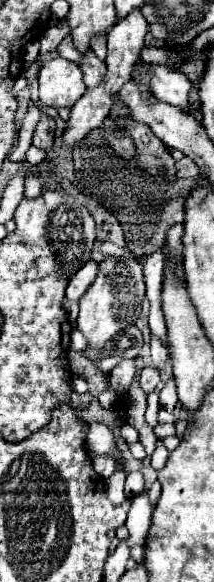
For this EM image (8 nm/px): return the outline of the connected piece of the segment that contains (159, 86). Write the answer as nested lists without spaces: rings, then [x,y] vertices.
[[[149,65],[149,67],[153,67],[153,79],[151,79],[153,95],[165,103],[171,103],[173,107],[179,107],[185,113],[193,111],[189,103],[189,93],[193,89],[191,79],[181,71],[169,71],[161,65]]]

